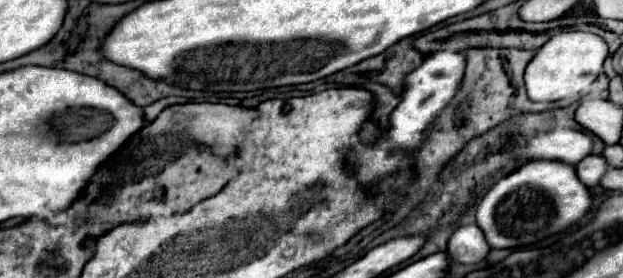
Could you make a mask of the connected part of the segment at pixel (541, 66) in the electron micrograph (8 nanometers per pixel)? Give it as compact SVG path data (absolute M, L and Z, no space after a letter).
M563 31L559 35L553 35L535 53L535 57L525 69L525 85L529 99L549 103L581 93L603 71L605 57L607 57L607 43L599 35L581 31Z

